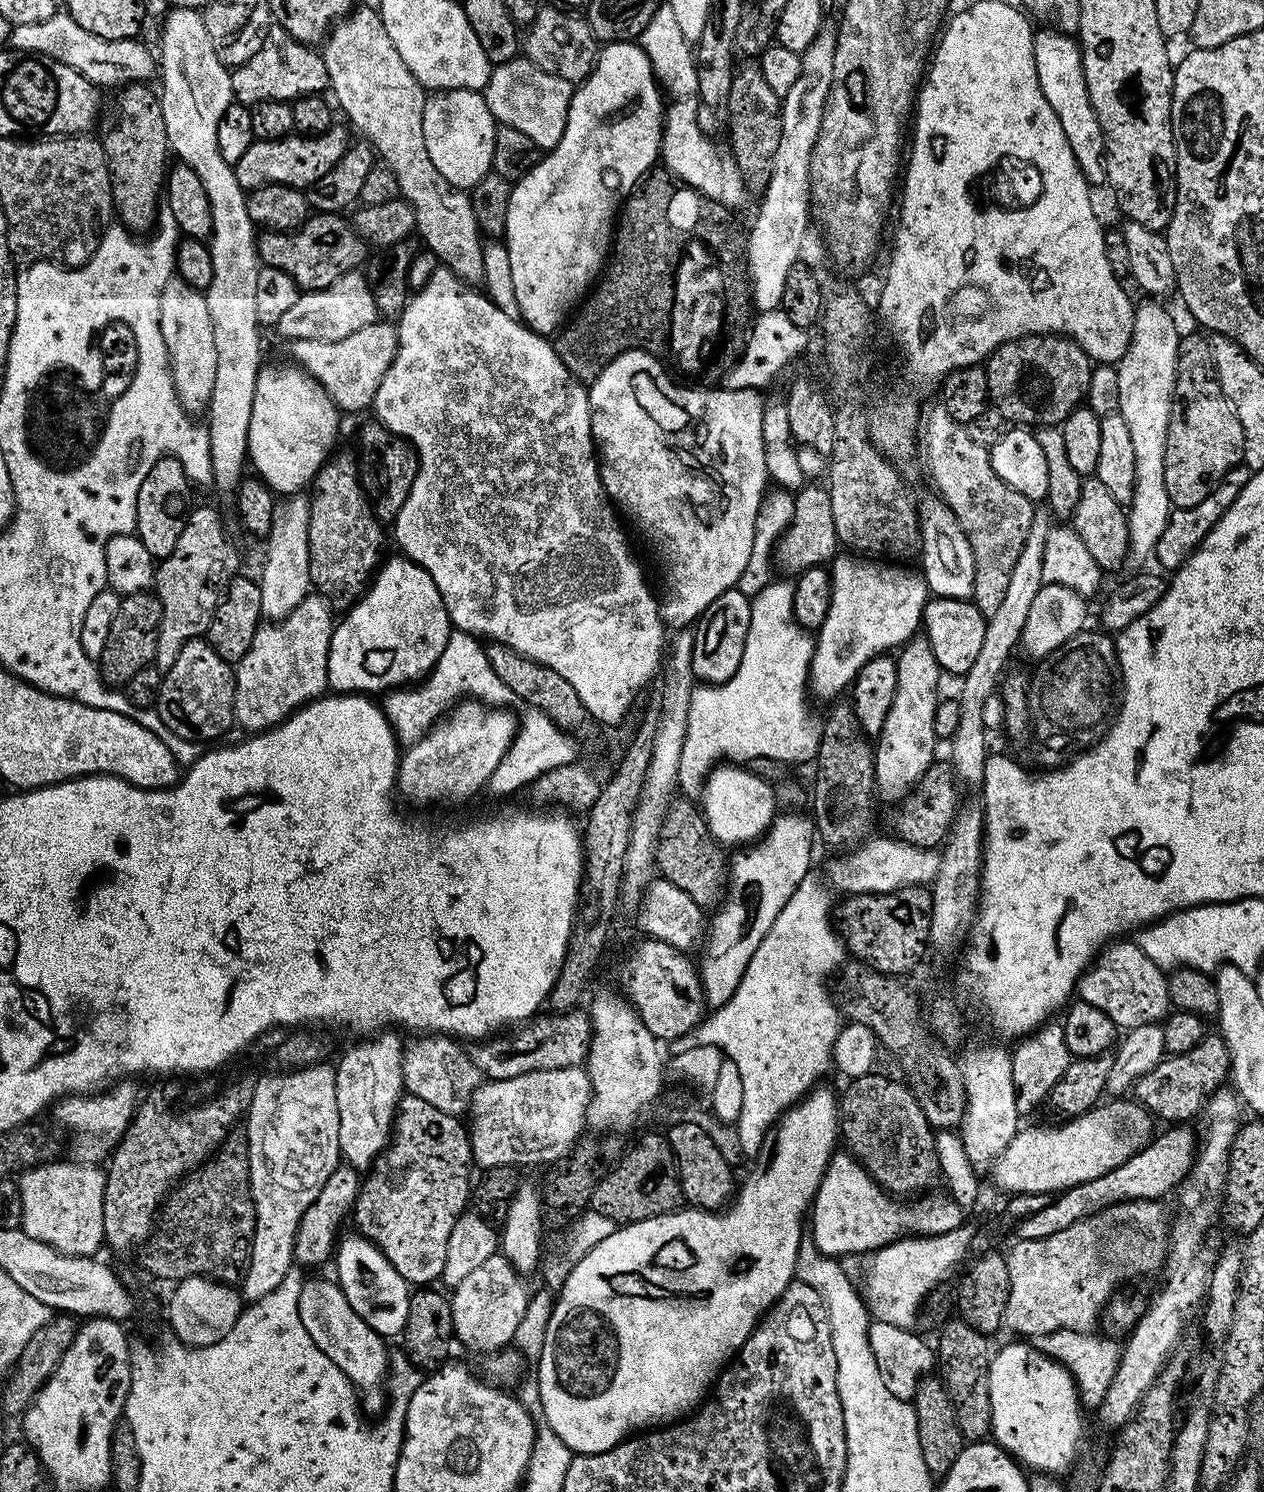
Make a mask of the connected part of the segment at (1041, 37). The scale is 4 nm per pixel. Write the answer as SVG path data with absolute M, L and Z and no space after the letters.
M1040 30L1032 37L1034 46L1034 62L1038 74L1038 86L1050 102L1050 110L1058 114L1058 122L1062 122L1062 130L1066 133L1066 142L1070 142L1070 150L1074 150L1074 158L1078 162L1080 172L1089 185L1103 185L1104 174L1104 135L1102 126L1094 114L1094 106L1090 102L1090 94L1086 90L1086 78L1082 70L1079 43L1071 35Z

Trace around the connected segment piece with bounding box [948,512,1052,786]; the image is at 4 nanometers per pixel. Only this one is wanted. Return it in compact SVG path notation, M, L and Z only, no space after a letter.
M1038 512L1032 519L1030 530L1027 531L1026 542L1019 552L1018 561L1014 564L1013 573L1010 574L1009 589L1002 598L1001 605L997 612L987 619L985 640L982 641L981 653L977 655L977 661L973 663L961 679L962 686L959 699L958 729L949 741L950 754L948 754L953 772L957 779L963 784L983 783L984 766L988 757L986 750L987 731L982 722L982 706L987 697L994 694L999 687L999 681L1003 670L1013 648L1017 647L1020 641L1020 634L1028 617L1031 603L1036 594L1043 586L1042 560L1044 556L1044 544L1051 523L1049 517Z

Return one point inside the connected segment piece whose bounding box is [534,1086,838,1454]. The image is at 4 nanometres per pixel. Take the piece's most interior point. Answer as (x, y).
(644, 1321)

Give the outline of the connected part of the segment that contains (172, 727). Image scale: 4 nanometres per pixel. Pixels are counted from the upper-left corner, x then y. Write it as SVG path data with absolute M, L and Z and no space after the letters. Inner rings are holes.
M197 638L178 650L174 666L163 673L154 710L162 718L164 728L180 740L216 740L234 728L235 685L233 665L218 658L207 639Z

